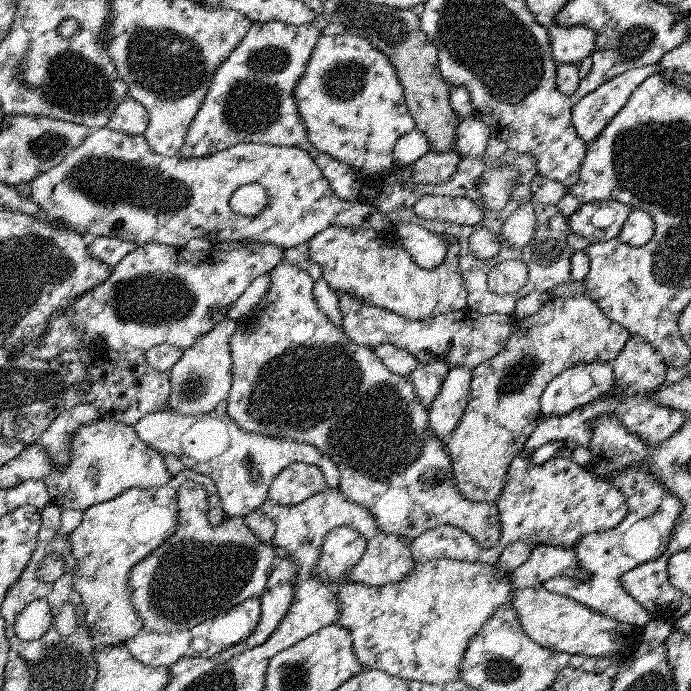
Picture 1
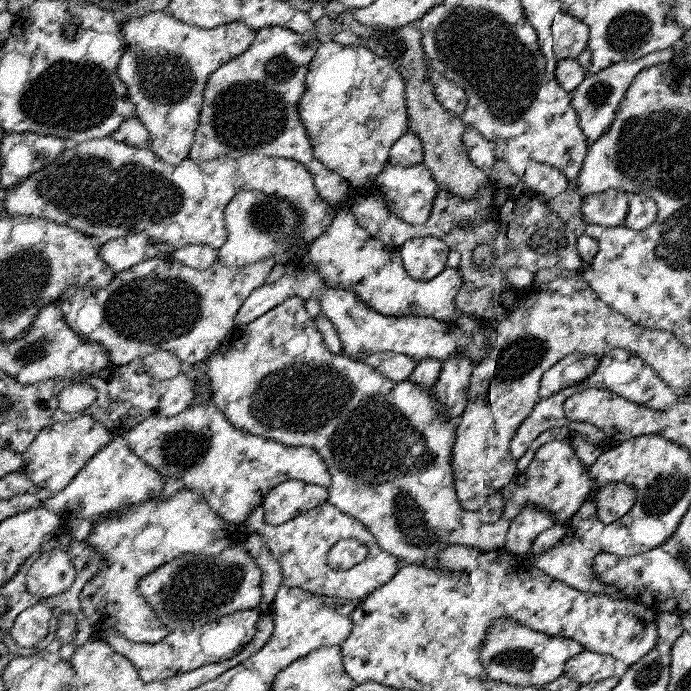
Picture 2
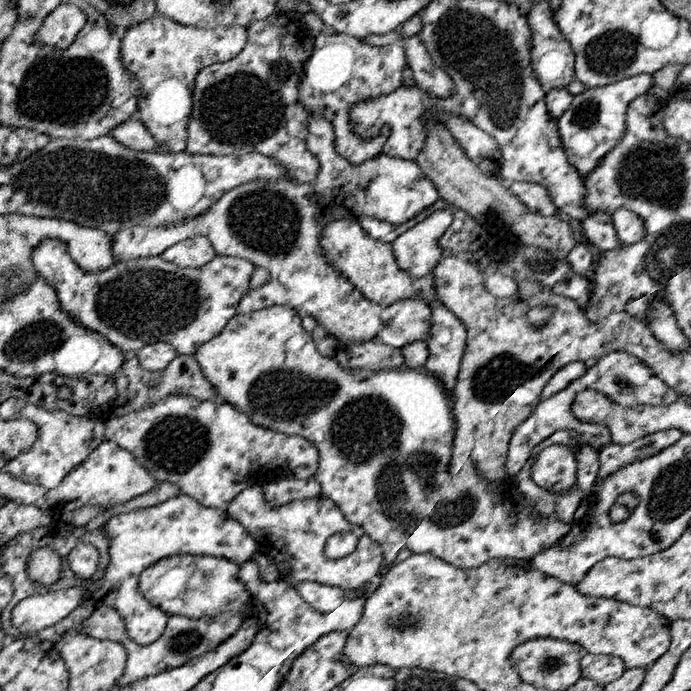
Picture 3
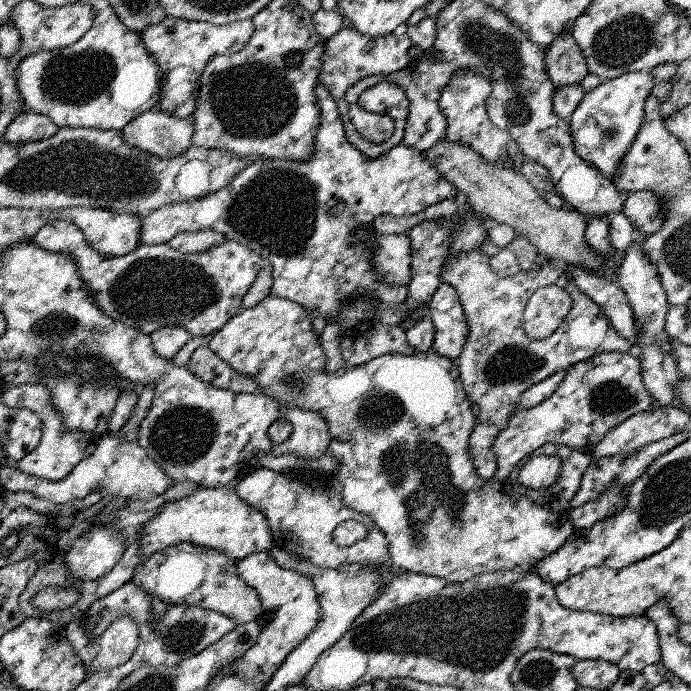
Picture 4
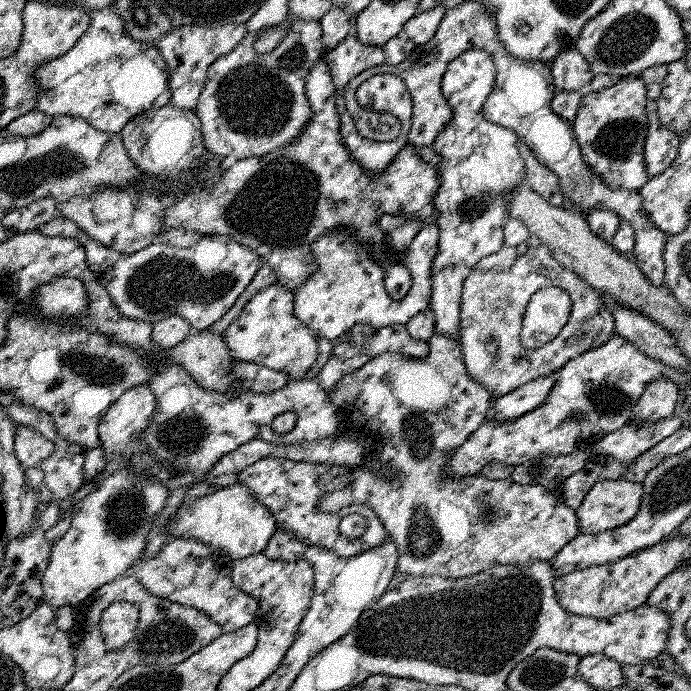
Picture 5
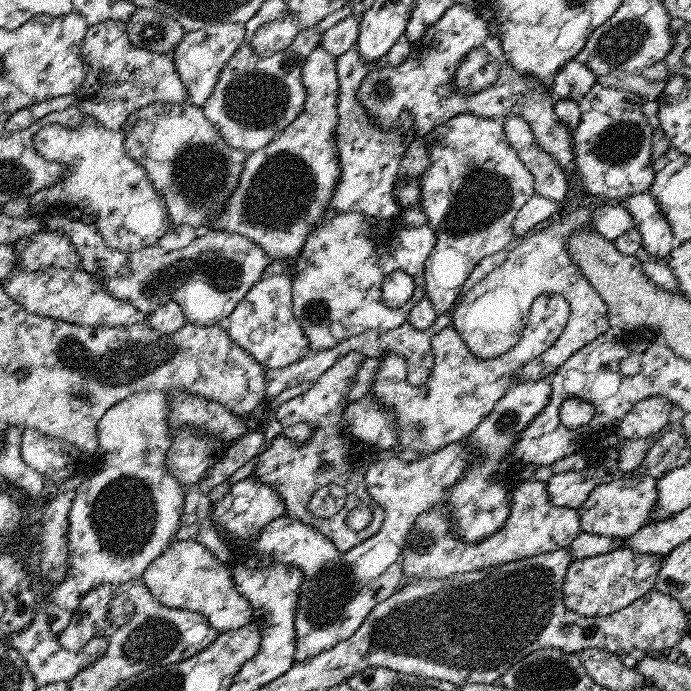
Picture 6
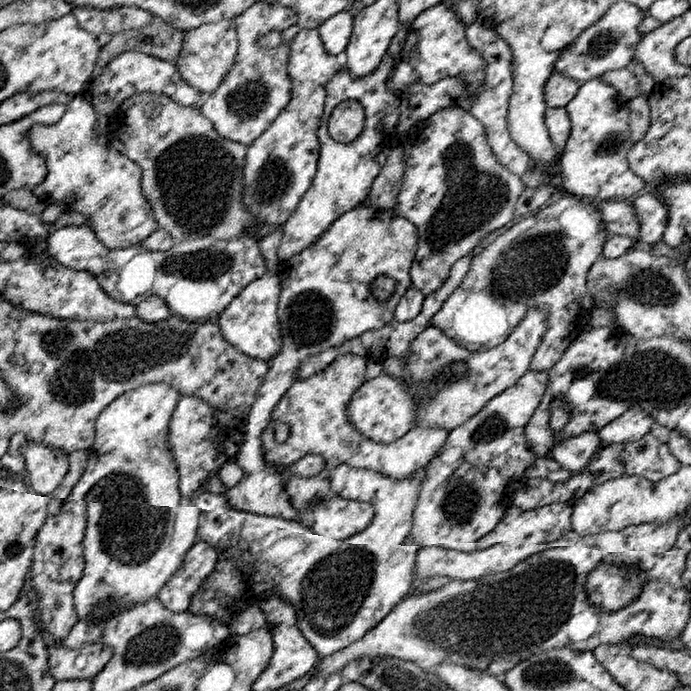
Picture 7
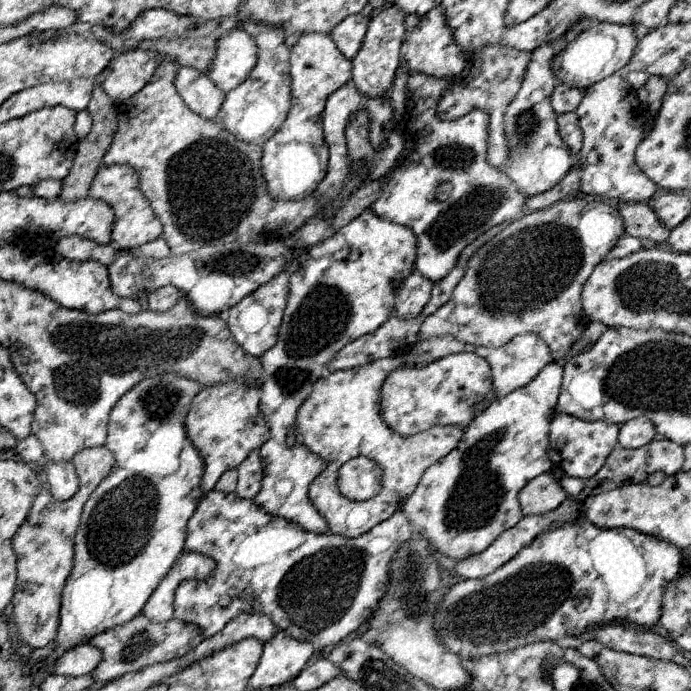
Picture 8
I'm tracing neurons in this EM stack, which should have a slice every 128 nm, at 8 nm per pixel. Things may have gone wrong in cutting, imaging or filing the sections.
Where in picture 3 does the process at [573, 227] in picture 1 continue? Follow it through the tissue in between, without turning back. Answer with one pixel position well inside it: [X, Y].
[598, 228]

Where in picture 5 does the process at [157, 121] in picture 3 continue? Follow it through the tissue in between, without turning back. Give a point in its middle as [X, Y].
[190, 51]

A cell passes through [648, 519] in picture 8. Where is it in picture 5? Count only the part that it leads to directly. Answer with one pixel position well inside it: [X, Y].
[609, 504]

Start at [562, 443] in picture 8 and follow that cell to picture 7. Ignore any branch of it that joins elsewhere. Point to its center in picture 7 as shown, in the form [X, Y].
[572, 454]

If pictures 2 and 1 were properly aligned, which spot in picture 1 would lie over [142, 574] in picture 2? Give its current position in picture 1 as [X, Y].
[144, 561]

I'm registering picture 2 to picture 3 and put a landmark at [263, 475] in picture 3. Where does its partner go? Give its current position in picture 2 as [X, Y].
[271, 479]

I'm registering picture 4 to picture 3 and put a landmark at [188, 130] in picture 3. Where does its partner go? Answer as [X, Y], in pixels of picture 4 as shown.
[198, 121]

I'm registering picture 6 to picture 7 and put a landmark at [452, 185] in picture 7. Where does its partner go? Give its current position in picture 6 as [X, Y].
[463, 185]

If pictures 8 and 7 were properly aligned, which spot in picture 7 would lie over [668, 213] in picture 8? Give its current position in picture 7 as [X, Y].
[657, 213]

